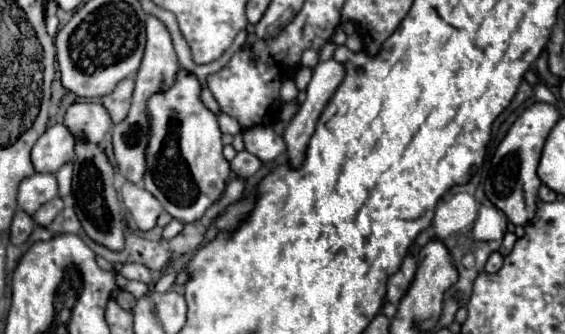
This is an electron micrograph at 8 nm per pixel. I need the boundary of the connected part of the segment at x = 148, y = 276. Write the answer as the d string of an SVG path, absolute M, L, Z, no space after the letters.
M126 263L124 265L124 275L128 279L136 279L136 281L142 281L142 283L152 283L154 275L152 271L146 267L146 265L138 265L138 263Z

